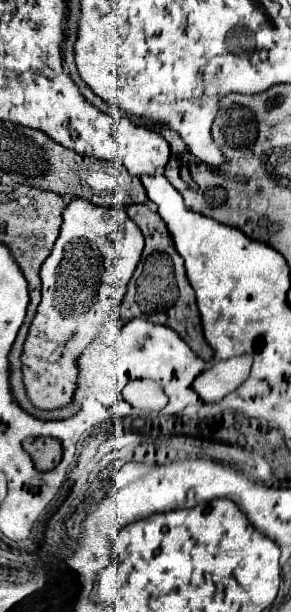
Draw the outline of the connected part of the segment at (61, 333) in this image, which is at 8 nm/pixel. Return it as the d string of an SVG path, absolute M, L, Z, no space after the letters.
M75 197L63 209L63 225L59 231L59 241L55 243L51 255L41 267L43 281L43 299L37 307L37 315L29 327L29 335L23 347L23 385L27 399L33 407L51 411L65 407L77 387L77 357L97 335L97 327L111 315L125 297L127 283L135 271L135 265L141 259L143 235L139 227L127 217L125 209L115 207L97 207L87 199Z

